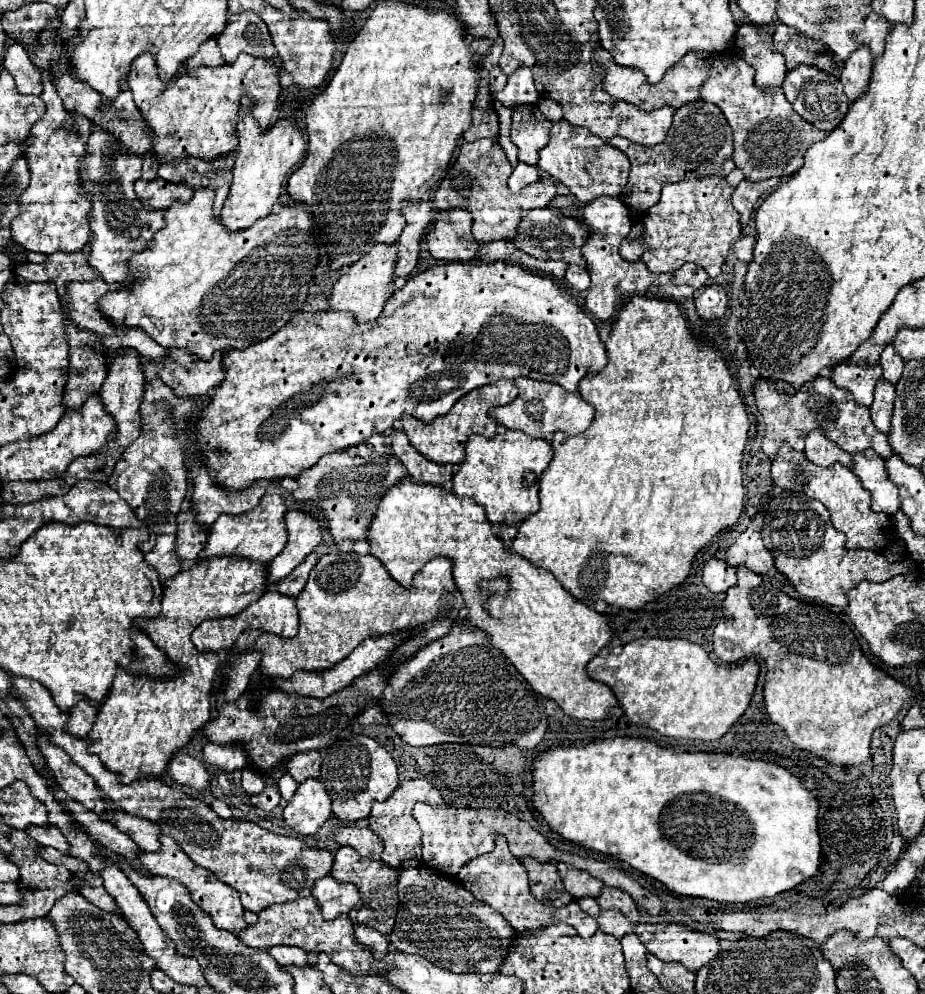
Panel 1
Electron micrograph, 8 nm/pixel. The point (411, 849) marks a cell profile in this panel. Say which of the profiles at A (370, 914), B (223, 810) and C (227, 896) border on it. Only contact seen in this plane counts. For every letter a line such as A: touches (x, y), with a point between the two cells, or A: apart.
A: touches (390, 864)
B: apart
C: apart

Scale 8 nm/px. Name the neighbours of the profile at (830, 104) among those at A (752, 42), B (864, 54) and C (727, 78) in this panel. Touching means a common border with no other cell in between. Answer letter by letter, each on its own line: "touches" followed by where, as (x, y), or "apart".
A: touches (784, 78)
B: touches (843, 89)
C: touches (799, 114)

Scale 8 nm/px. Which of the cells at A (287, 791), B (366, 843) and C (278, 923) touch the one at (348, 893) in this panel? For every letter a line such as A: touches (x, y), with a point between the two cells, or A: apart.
A: apart
B: apart
C: touches (321, 910)

